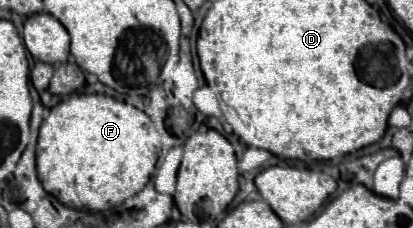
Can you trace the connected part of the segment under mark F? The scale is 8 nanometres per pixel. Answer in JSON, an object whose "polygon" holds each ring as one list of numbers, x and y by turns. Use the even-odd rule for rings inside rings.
{"polygon":[[70,94,52,106,50,114,44,118,36,152,38,178,46,192,54,194,70,208,106,210,132,198,148,184,160,158,160,134,150,116,128,102,106,94]]}

